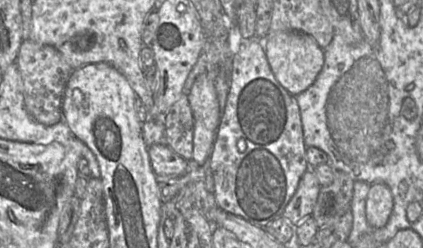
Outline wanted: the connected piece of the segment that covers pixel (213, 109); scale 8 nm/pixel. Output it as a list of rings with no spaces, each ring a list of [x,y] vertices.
[[[206,72],[200,74],[187,96],[194,117],[193,161],[203,165],[210,158],[221,121],[215,81]]]

